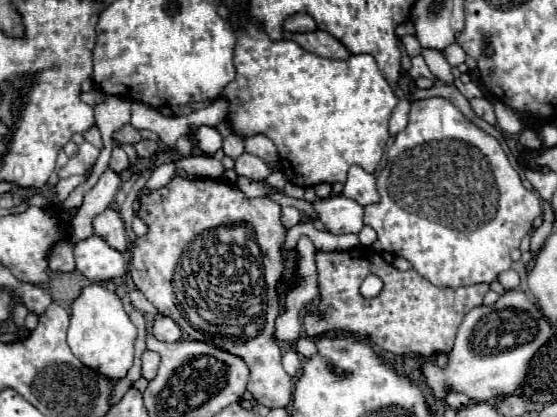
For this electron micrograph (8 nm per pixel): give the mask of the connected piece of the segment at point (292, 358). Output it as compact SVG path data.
M293 349L285 351L283 353L283 369L287 371L289 377L297 377L299 375L299 369L301 369L301 355Z

